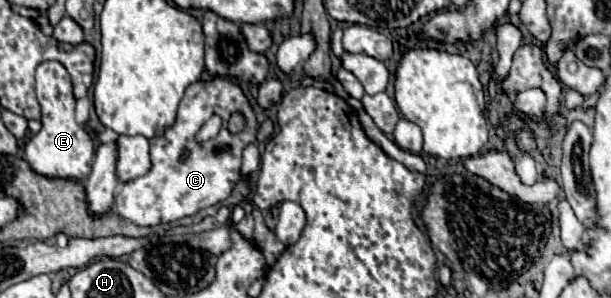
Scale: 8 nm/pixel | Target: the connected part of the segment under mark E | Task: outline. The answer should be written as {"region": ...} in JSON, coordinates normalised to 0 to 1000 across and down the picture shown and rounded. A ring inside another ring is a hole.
{"region":[[[97,208],[64,215],[61,242],[57,242],[57,302],[61,302],[61,336],[64,336],[67,376],[70,376],[70,389],[67,389],[70,430],[64,450],[57,450],[44,477],[41,537],[47,544],[54,577],[70,584],[77,597],[136,611],[149,577],[155,497],[152,497],[152,470],[146,463],[146,450],[119,396],[123,329],[119,329],[113,242]]]}

